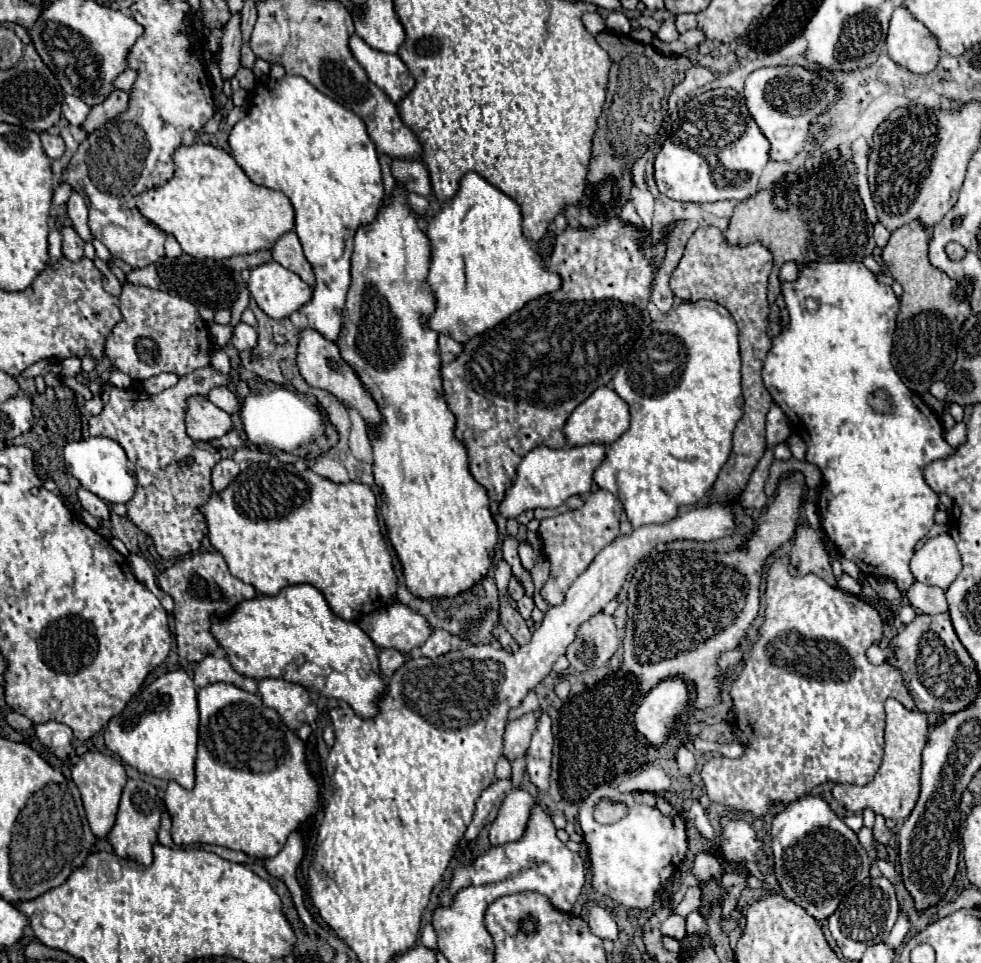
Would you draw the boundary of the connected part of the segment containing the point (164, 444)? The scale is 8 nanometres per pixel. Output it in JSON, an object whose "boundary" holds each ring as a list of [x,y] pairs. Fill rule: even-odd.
{"boundary":[[[212,366],[198,368],[196,372],[182,376],[176,386],[152,396],[144,390],[110,390],[110,400],[104,404],[100,416],[90,418],[90,436],[104,436],[116,440],[126,456],[136,464],[138,490],[126,504],[128,518],[146,532],[166,560],[180,558],[200,548],[206,536],[206,518],[200,508],[212,494],[210,472],[220,460],[220,452],[214,446],[194,442],[186,434],[186,408],[190,396],[204,396],[216,386],[228,386],[230,376],[220,374]]]}

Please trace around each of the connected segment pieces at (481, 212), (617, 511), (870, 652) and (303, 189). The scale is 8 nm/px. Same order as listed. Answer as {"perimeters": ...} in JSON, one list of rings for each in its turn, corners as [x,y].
{"perimeters":[[[[468,172],[462,178],[458,194],[430,220],[426,234],[432,242],[432,264],[428,284],[432,286],[432,292],[436,296],[436,312],[430,316],[428,326],[434,332],[452,336],[462,344],[494,328],[510,314],[522,310],[530,300],[536,300],[542,294],[556,292],[562,286],[562,278],[540,264],[538,254],[530,248],[528,240],[524,238],[520,204],[490,182],[486,182],[476,172]]],[[[596,490],[592,492],[584,506],[578,510],[568,510],[554,518],[544,518],[540,522],[538,534],[542,538],[544,556],[550,562],[550,578],[542,586],[540,596],[556,606],[564,602],[564,592],[570,588],[570,584],[592,564],[600,548],[608,546],[618,534],[620,534],[620,514],[622,514],[622,502],[608,490]]],[[[872,644],[868,650],[866,650],[866,658],[872,662],[872,664],[880,664],[880,662],[884,662],[886,660],[886,656],[890,654],[890,650],[880,650],[880,646],[876,646],[876,644]]],[[[282,76],[278,80],[266,78],[250,92],[248,114],[238,120],[228,136],[230,152],[246,176],[260,186],[286,192],[296,212],[296,234],[304,246],[304,254],[316,272],[316,286],[312,302],[300,308],[308,318],[308,328],[320,332],[324,338],[336,342],[342,328],[342,311],[351,282],[353,238],[360,224],[376,218],[384,198],[382,172],[374,142],[366,132],[366,124],[352,110],[316,90],[302,76]]]]}

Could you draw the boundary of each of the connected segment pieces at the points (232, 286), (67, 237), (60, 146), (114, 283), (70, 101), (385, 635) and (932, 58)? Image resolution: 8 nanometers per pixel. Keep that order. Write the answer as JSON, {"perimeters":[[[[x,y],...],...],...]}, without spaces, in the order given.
{"perimeters":[[[[182,254],[174,260],[170,258],[160,258],[156,264],[150,264],[146,268],[134,270],[130,274],[126,274],[130,284],[140,284],[140,286],[148,286],[148,288],[158,288],[158,290],[166,290],[172,296],[180,296],[192,304],[198,304],[198,312],[200,316],[212,324],[214,314],[222,308],[230,310],[232,304],[238,300],[238,294],[244,286],[244,280],[240,278],[240,272],[234,272],[230,268],[228,262],[216,262],[216,260],[198,260],[192,258],[190,254]]],[[[64,228],[64,256],[70,262],[80,262],[84,256],[84,240],[74,228]]],[[[42,134],[40,136],[42,138],[42,146],[44,146],[44,152],[52,158],[52,160],[56,160],[56,158],[60,158],[62,154],[64,154],[64,140],[62,140],[62,136],[50,136],[50,134]]],[[[96,260],[96,266],[100,268],[100,272],[102,272],[102,282],[104,282],[104,290],[106,292],[110,292],[112,296],[120,296],[120,292],[122,292],[122,284],[118,282],[118,278],[110,272],[110,268],[104,264],[104,262],[100,262],[100,260]]],[[[66,96],[66,98],[64,98],[64,108],[62,108],[62,112],[64,112],[64,118],[66,118],[72,126],[82,126],[84,120],[86,120],[86,116],[88,116],[88,112],[90,112],[90,108],[88,108],[80,98],[76,98],[76,96]]],[[[400,602],[370,612],[358,622],[378,648],[408,648],[410,652],[416,646],[422,646],[432,634],[426,616]]],[[[906,6],[896,8],[892,14],[886,50],[894,62],[916,74],[932,72],[940,58],[936,36]]]]}

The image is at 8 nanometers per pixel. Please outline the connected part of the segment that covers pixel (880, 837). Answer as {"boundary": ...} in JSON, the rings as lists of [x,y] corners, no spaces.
{"boundary":[[[876,816],[876,824],[874,824],[874,838],[876,838],[876,842],[880,842],[880,844],[888,844],[888,840],[890,840],[890,830],[886,828],[886,824],[884,824],[884,816]]]}

